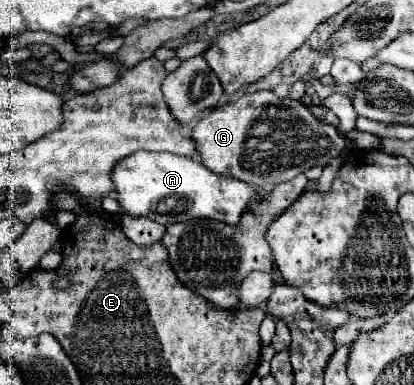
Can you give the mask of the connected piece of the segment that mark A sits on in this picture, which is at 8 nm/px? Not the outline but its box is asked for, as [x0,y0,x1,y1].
[112,152,260,226]

